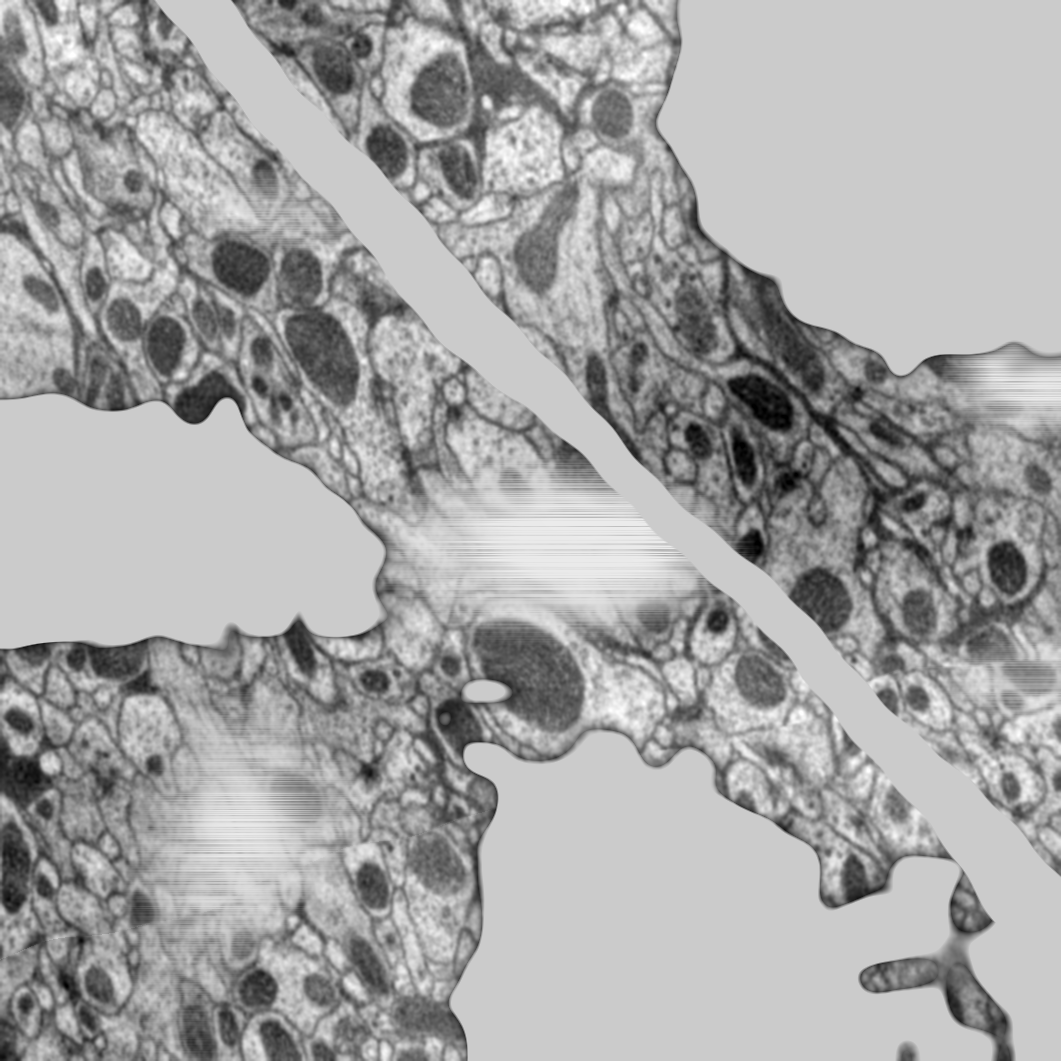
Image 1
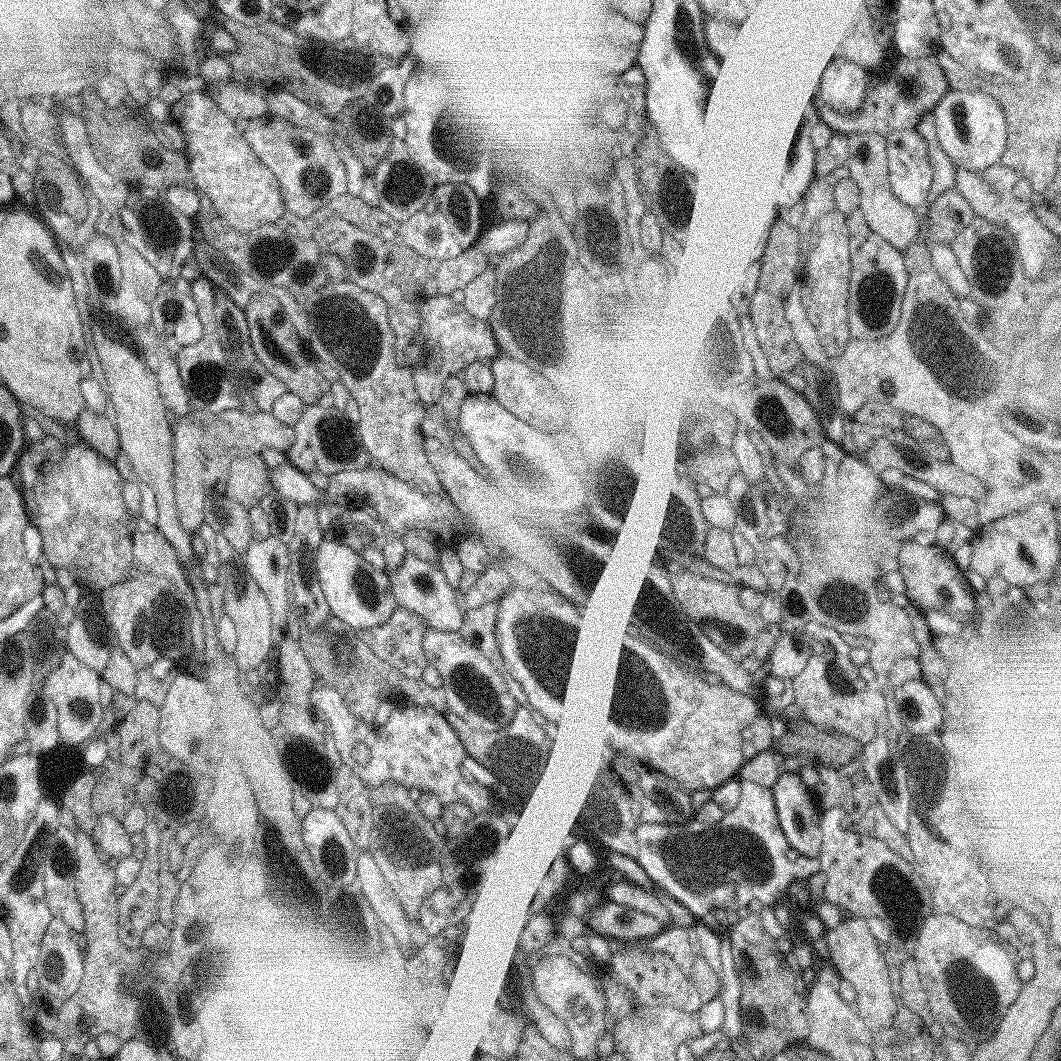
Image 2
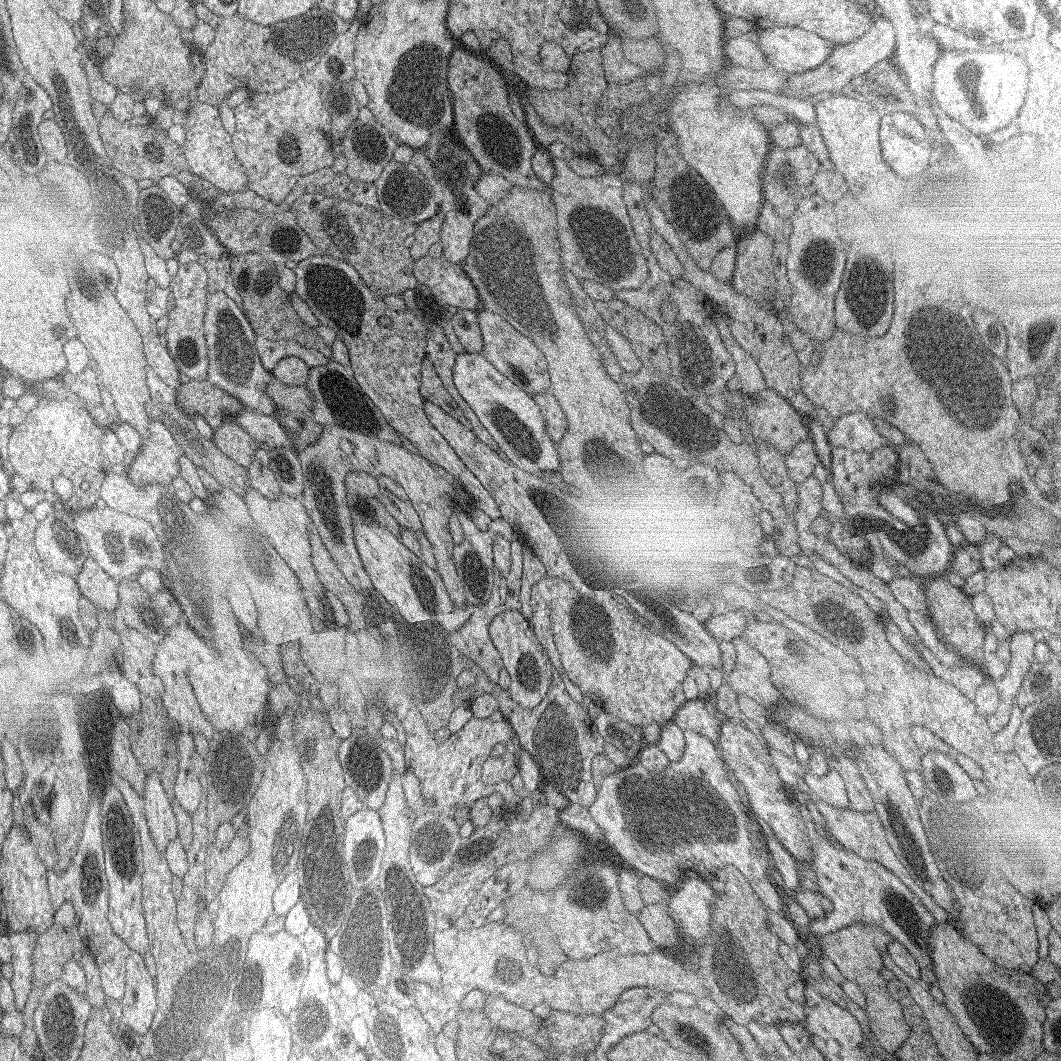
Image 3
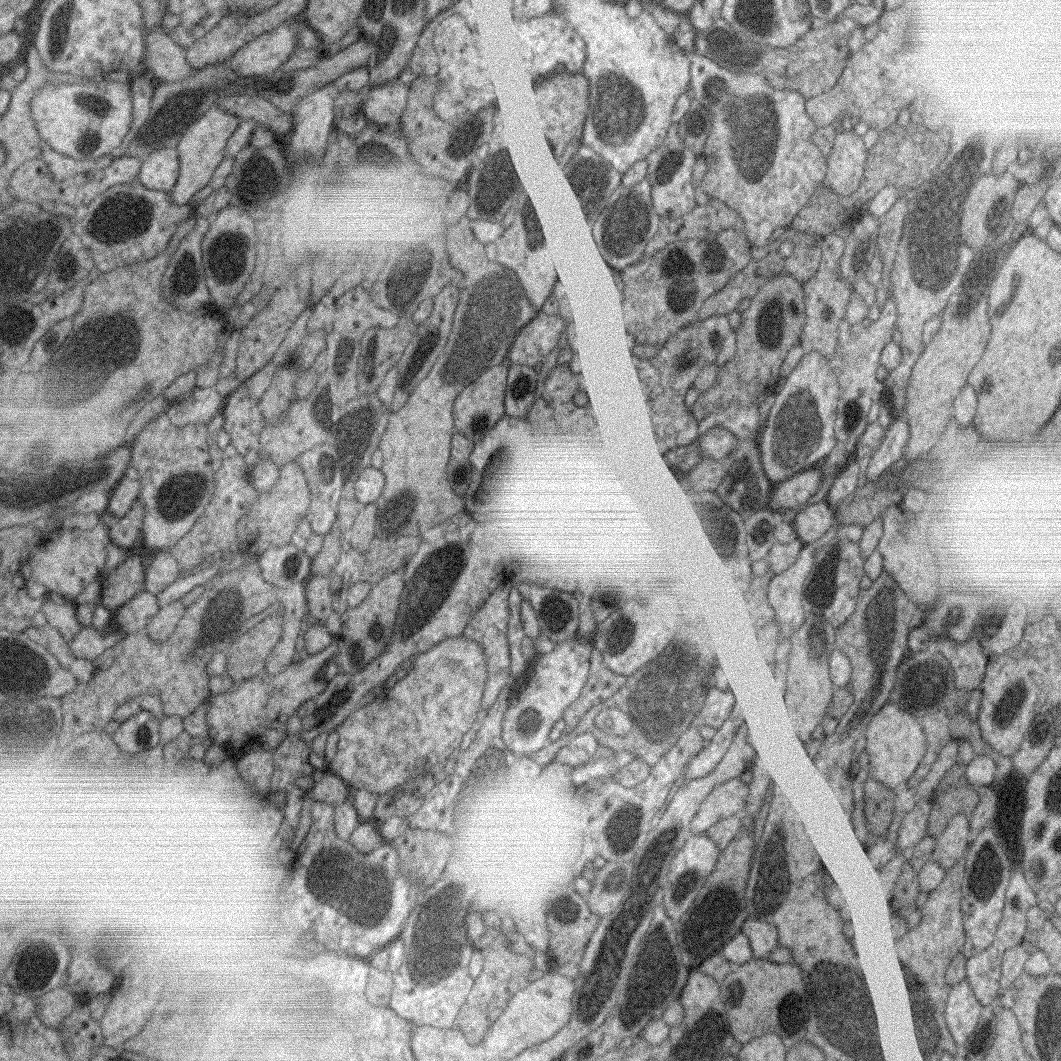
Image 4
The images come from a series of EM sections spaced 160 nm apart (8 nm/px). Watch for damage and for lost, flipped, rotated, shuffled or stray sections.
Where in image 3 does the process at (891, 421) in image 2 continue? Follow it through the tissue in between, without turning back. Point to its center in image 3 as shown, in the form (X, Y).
(856, 432)

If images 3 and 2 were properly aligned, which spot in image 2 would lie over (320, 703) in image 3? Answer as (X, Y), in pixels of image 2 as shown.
(251, 715)

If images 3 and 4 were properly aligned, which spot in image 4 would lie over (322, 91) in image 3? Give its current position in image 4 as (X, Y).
(726, 105)

